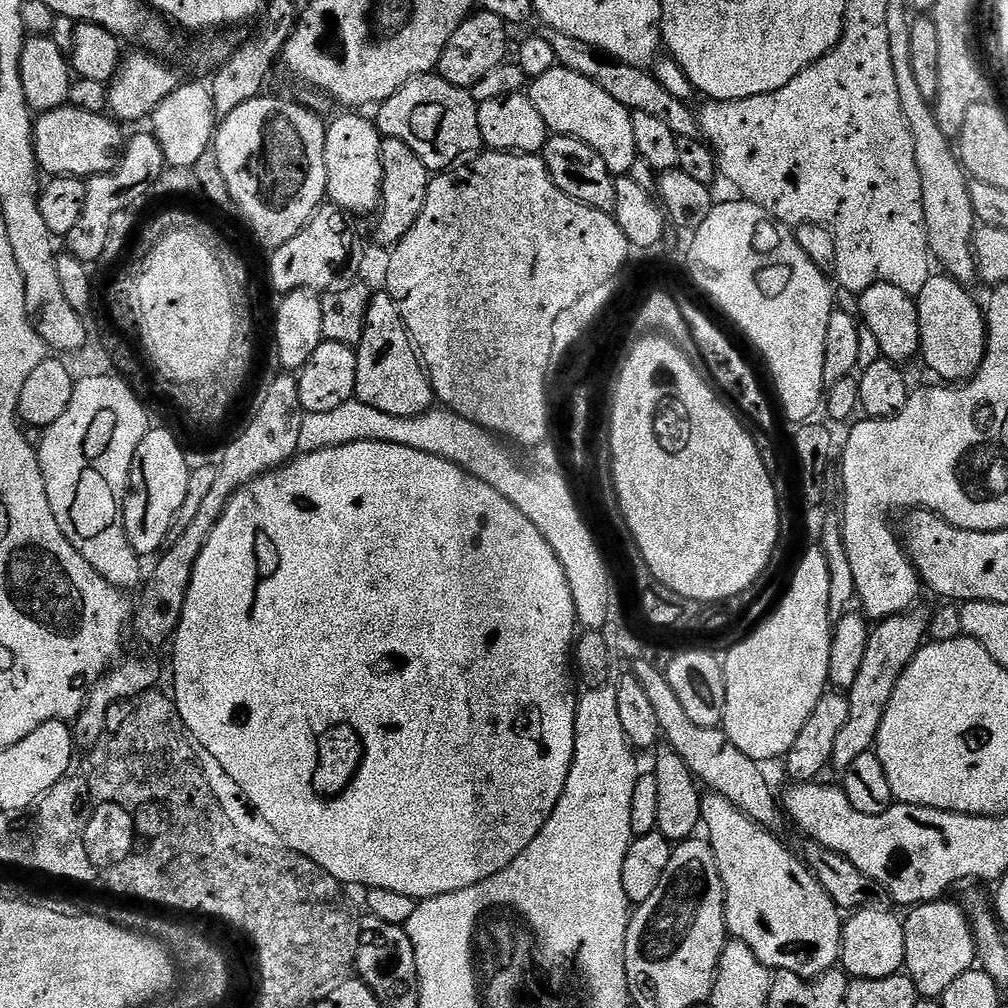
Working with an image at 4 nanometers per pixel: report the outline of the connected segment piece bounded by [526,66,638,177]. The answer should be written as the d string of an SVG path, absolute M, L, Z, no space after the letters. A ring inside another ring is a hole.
M559 66L546 70L546 74L535 77L527 85L526 94L534 102L534 110L542 114L549 133L558 136L578 138L586 142L606 162L613 176L626 176L631 173L634 162L638 159L634 142L634 122L632 112L618 98L610 98L602 86L574 74L574 70Z

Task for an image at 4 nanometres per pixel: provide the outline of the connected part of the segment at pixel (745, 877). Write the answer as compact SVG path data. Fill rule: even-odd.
M708 794L701 799L700 815L702 817L703 827L708 827L706 839L712 845L716 861L718 862L718 870L720 877L724 883L724 901L726 902L726 922L732 940L741 940L750 948L754 954L754 958L758 958L758 962L762 962L764 967L776 972L793 972L805 978L815 978L824 975L825 972L831 972L840 964L840 934L842 931L842 912L837 908L835 902L830 898L830 894L826 894L826 890L812 877L812 871L808 869L808 865L804 863L799 855L796 856L783 844L777 833L769 832L767 828L762 827L758 822L754 822L746 814L742 814L742 810L738 810L738 806L734 806L734 802L730 802L724 796L717 794Z

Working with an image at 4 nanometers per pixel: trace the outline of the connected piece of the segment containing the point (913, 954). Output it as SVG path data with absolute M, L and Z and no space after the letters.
M948 898L917 904L904 920L904 968L914 982L917 993L924 998L939 998L946 986L977 963L976 936L965 909L951 904Z

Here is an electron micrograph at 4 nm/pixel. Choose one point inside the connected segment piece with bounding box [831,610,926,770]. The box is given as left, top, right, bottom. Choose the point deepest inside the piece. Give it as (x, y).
(892, 644)

